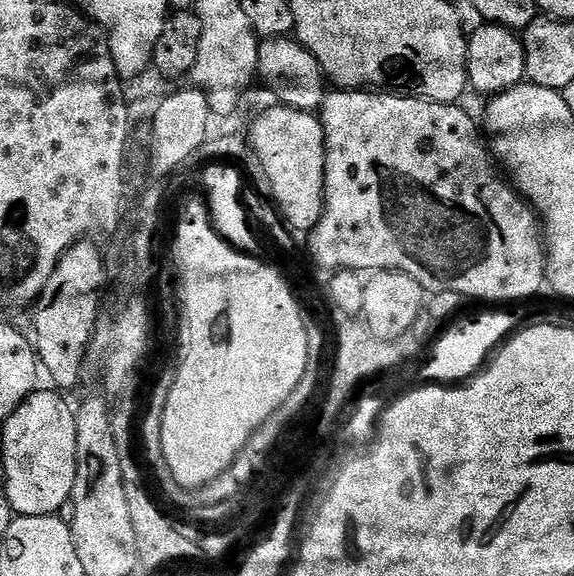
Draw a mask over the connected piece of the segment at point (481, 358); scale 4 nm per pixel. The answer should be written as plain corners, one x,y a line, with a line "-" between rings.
479,313
476,317
467,317
464,321
459,321
456,325
448,324
443,334
439,337
439,342
435,345
435,350
431,353
431,358
423,365
423,381
446,386
448,383
463,383
475,376
488,364
489,358
516,332
515,317
511,313

